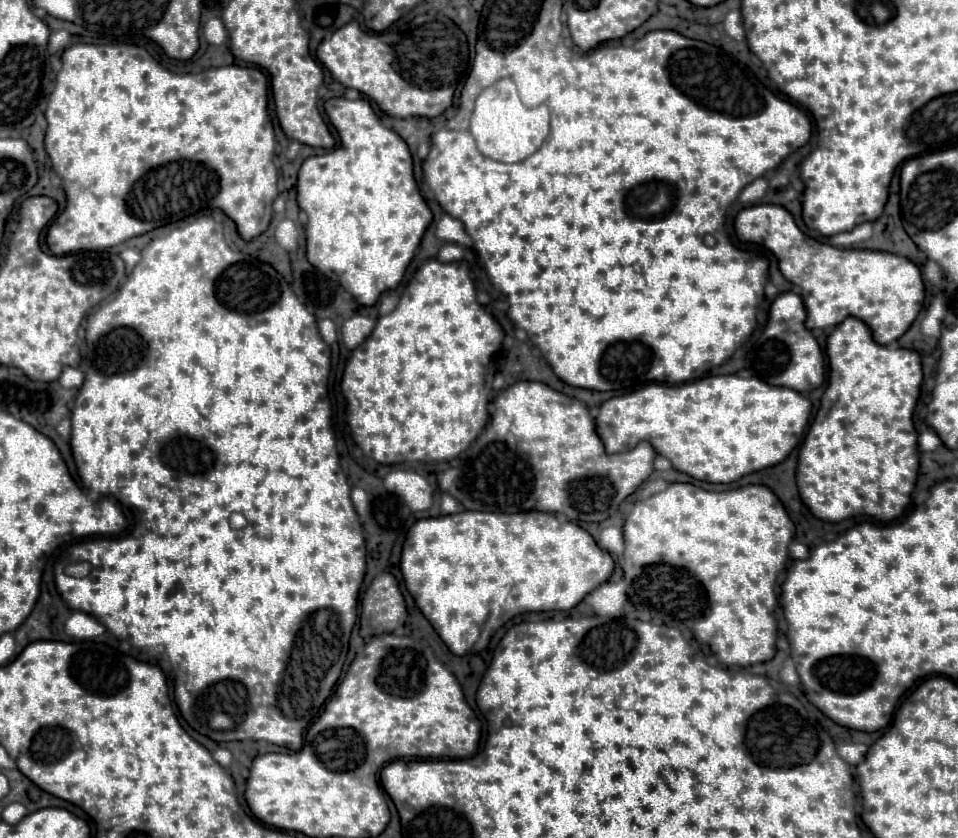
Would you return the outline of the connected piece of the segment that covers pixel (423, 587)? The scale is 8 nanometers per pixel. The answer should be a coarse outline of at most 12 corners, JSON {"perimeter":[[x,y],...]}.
{"perimeter":[[556,513],[420,519],[400,569],[454,655],[614,559]]}

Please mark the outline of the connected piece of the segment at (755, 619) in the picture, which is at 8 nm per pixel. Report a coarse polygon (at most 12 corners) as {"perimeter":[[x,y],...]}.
{"perimeter":[[690,483],[624,523],[636,609],[724,665],[776,655],[794,537],[766,485]]}

